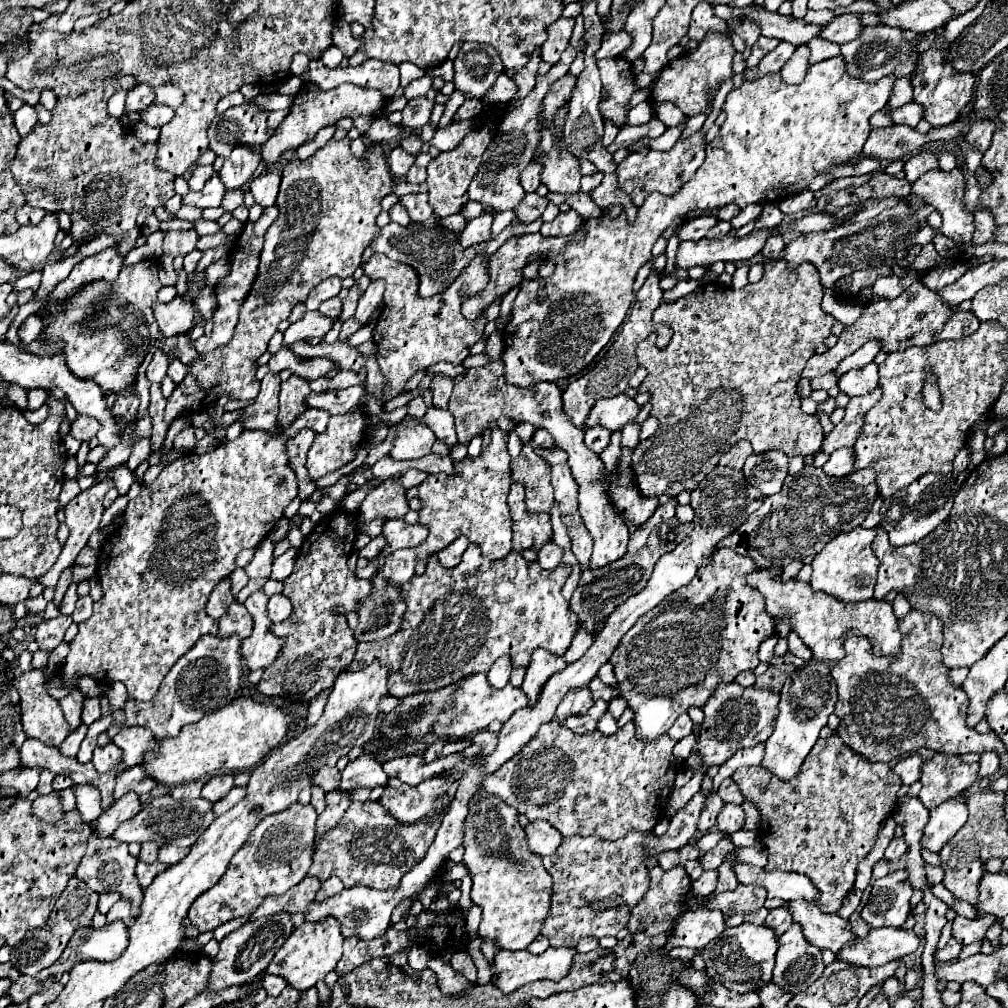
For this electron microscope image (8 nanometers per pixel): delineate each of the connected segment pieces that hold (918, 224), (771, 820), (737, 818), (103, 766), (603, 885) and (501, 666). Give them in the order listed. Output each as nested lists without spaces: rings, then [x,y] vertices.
[[[902,198],[902,200],[898,200],[898,204],[894,208],[888,208],[886,212],[882,212],[882,216],[878,216],[872,226],[862,226],[862,224],[850,220],[844,224],[836,224],[834,228],[830,228],[826,232],[800,234],[796,240],[792,240],[790,244],[784,246],[782,260],[786,262],[788,268],[798,268],[802,262],[810,262],[816,266],[816,270],[820,272],[820,280],[824,284],[821,307],[840,321],[844,328],[847,328],[859,318],[863,306],[847,302],[840,303],[832,296],[832,284],[842,276],[848,276],[856,270],[872,268],[878,264],[886,264],[892,268],[906,260],[912,246],[916,246],[916,244],[926,246],[928,242],[932,242],[934,236],[940,234],[940,230],[932,228],[926,222],[928,214],[932,214],[932,212],[934,212],[934,208],[930,204],[924,204],[922,208],[910,208],[910,202],[906,198]]]
[[[838,734],[830,738],[820,738],[810,754],[806,756],[800,772],[788,780],[780,782],[776,776],[768,774],[760,766],[738,768],[734,772],[734,782],[738,782],[746,800],[750,800],[760,810],[760,836],[762,844],[768,850],[766,870],[782,870],[782,872],[798,872],[808,876],[816,888],[820,890],[820,908],[822,912],[836,914],[842,908],[844,896],[854,888],[854,874],[858,862],[866,856],[866,852],[874,846],[878,830],[882,822],[896,808],[896,792],[900,788],[900,776],[882,762],[868,762],[864,756],[858,756],[842,742]]]
[[[724,804],[722,812],[718,814],[716,824],[718,824],[718,828],[722,832],[728,832],[728,834],[740,830],[742,824],[744,824],[744,810],[742,810],[742,806],[738,806],[738,804]]]
[[[108,742],[104,748],[96,748],[94,750],[94,758],[92,758],[92,764],[94,768],[104,774],[104,772],[110,772],[110,770],[116,770],[120,764],[122,764],[122,750]]]
[[[700,790],[692,800],[670,820],[666,834],[650,836],[642,832],[628,832],[618,840],[600,840],[598,836],[568,836],[558,850],[544,856],[544,866],[554,878],[552,910],[544,922],[542,934],[550,940],[550,946],[574,948],[578,940],[592,936],[616,936],[626,928],[630,910],[642,900],[648,890],[648,870],[656,866],[654,852],[678,850],[694,837],[698,818],[706,804],[706,794]]]
[[[500,656],[490,672],[488,672],[488,682],[494,686],[494,688],[504,688],[508,684],[508,678],[510,678],[510,672],[512,672],[512,664],[510,664],[510,656]]]

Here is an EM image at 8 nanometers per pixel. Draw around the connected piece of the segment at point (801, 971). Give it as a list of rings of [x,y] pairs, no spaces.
[[[792,924],[778,938],[778,944],[772,980],[786,992],[800,994],[822,974],[822,952],[802,936],[800,924]]]

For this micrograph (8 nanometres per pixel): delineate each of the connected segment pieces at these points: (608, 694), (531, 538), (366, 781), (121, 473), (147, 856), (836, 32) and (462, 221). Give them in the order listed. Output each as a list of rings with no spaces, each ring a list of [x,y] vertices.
[[[598,676],[588,684],[588,688],[590,688],[590,692],[592,692],[592,698],[594,698],[594,700],[606,700],[606,702],[610,702],[610,700],[612,700],[612,686],[604,684]]]
[[[512,484],[508,492],[508,506],[512,514],[512,532],[514,532],[512,548],[514,550],[524,550],[524,548],[538,550],[552,536],[550,516],[548,514],[538,514],[538,516],[528,514],[524,510],[522,494],[524,494],[522,484]]]
[[[362,754],[356,760],[350,760],[342,770],[340,790],[358,790],[358,788],[376,788],[386,786],[388,776],[382,770],[382,764],[374,760],[372,754]]]
[[[126,464],[124,466],[116,466],[112,470],[96,470],[94,476],[96,476],[96,480],[100,476],[110,478],[114,482],[114,488],[118,490],[120,496],[124,496],[128,492],[128,488],[134,484],[134,472],[130,468],[126,468]]]
[[[144,842],[138,860],[146,862],[146,864],[152,864],[152,862],[156,862],[156,852],[158,852],[158,844],[154,844],[154,842]]]
[[[842,14],[842,16],[836,16],[830,24],[824,26],[822,30],[822,38],[830,40],[830,42],[836,42],[836,44],[846,44],[850,40],[856,40],[862,32],[862,14]]]
[[[458,213],[440,219],[438,224],[455,233],[460,233],[465,228],[467,221],[461,213]]]

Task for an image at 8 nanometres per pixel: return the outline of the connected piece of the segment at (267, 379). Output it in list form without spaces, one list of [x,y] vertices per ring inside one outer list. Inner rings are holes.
[[[268,372],[262,380],[260,396],[254,404],[240,408],[238,422],[246,430],[264,430],[272,436],[276,434],[276,412],[278,412],[278,392],[280,392],[280,378],[278,374]]]

